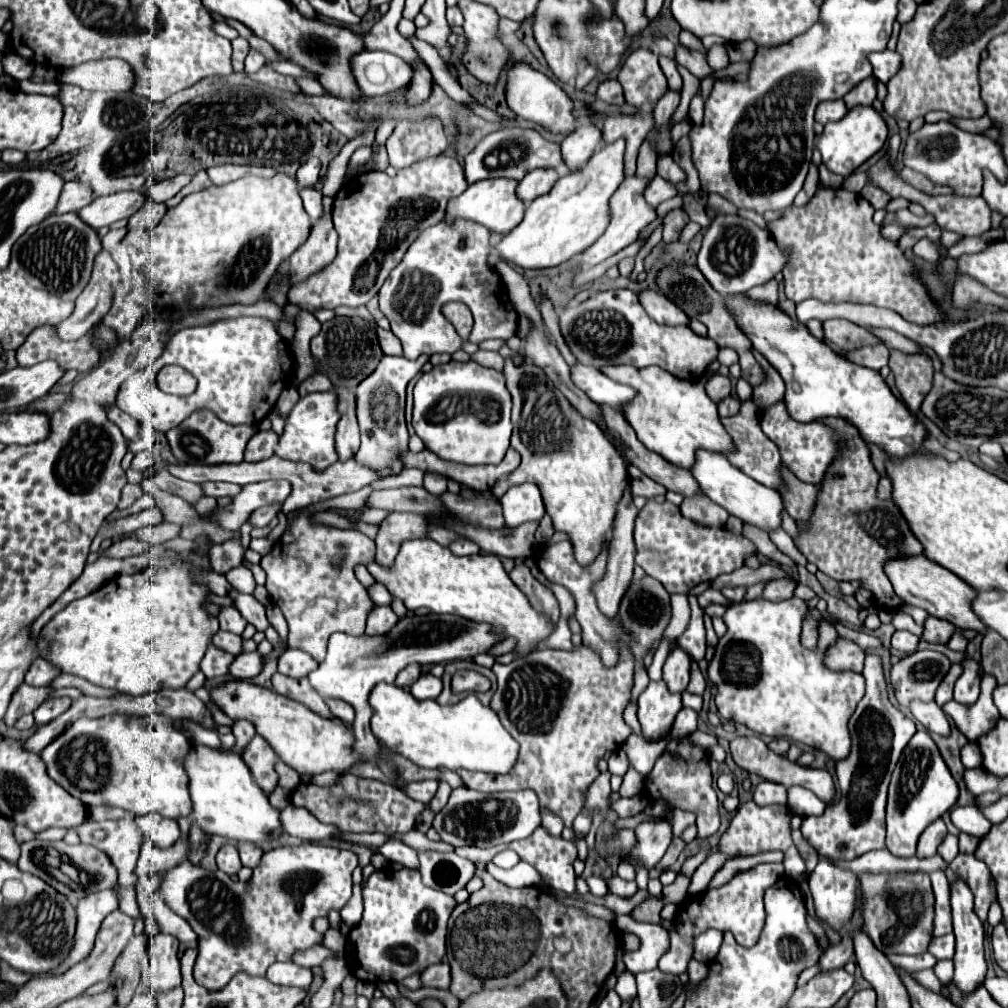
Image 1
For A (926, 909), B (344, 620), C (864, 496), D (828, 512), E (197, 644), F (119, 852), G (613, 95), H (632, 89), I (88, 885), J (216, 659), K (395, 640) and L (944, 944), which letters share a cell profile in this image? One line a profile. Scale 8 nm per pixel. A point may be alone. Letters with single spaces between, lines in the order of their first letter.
A
B
C D
E
F
G
H
I
J
K
L

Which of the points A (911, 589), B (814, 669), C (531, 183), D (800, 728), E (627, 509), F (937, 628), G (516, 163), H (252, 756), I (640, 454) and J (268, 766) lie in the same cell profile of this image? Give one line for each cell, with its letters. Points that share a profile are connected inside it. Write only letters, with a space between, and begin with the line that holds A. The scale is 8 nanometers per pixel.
A
B D
C
E
F
G
H J
I

